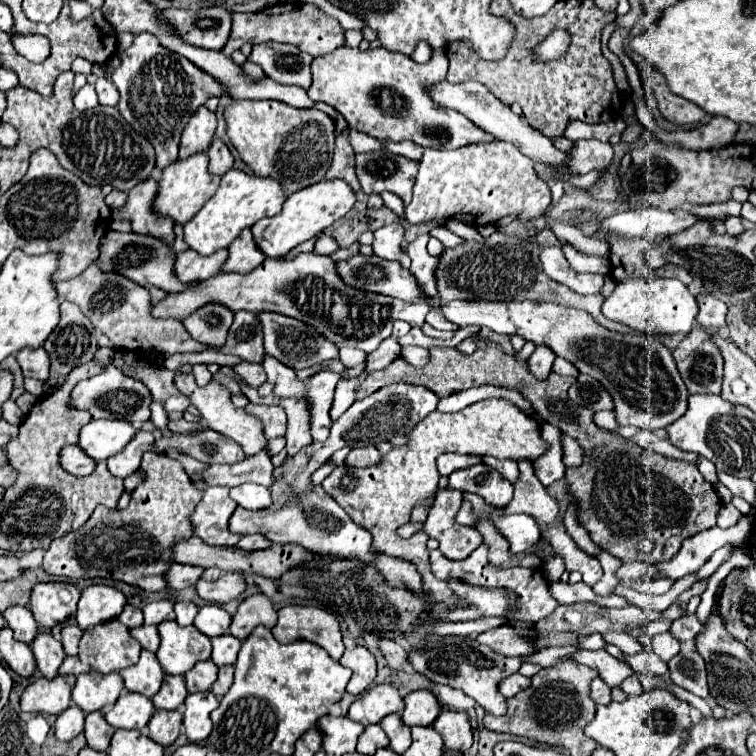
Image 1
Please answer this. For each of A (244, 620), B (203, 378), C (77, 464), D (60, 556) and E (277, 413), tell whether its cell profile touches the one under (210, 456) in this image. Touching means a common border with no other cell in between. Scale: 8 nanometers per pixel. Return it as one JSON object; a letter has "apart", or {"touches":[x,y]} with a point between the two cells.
{"A":"apart","B":"apart","C":"apart","D":{"touches":[157,452]},"E":"apart"}

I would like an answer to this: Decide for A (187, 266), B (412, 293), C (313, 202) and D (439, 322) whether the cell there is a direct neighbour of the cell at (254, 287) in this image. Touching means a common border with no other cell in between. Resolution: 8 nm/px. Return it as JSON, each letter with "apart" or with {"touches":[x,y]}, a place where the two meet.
{"A":{"touches":[204,279]},"B":{"touches":[372,291]},"C":{"touches":[274,258]},"D":{"touches":[428,311]}}

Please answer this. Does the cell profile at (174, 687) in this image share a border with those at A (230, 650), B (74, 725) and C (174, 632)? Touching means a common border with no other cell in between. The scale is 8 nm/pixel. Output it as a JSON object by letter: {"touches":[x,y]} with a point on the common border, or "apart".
{"A":"apart","B":"apart","C":{"touches":[173,674]}}

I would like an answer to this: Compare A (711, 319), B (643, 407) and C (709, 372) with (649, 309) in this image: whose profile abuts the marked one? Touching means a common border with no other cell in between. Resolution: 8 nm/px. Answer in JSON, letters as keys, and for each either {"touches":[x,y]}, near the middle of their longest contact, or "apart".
{"A":{"touches":[698,310]},"B":{"touches":[646,333]},"C":{"touches":[691,329]}}

